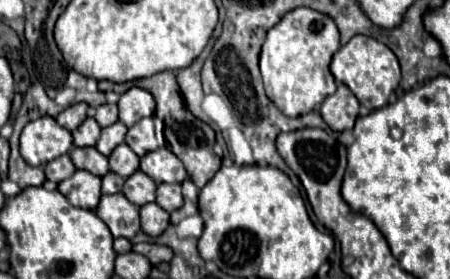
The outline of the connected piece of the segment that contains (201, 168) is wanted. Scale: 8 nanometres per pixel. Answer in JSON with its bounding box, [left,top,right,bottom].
[98,71,221,187]

